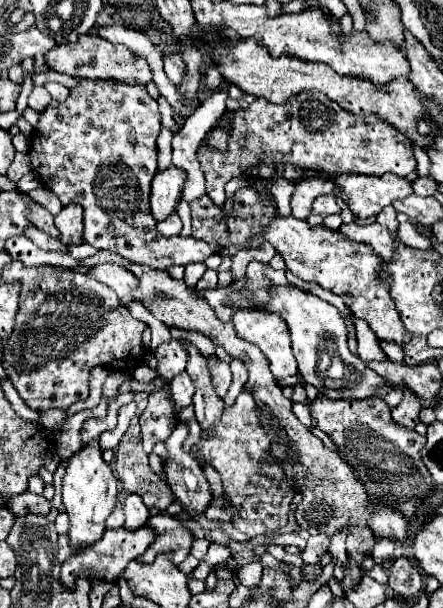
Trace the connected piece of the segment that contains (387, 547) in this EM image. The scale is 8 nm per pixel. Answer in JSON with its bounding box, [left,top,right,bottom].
[371,538,395,564]

